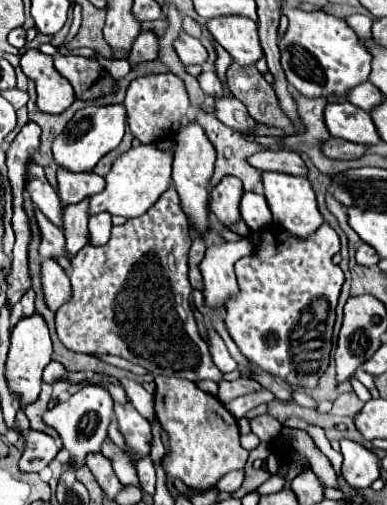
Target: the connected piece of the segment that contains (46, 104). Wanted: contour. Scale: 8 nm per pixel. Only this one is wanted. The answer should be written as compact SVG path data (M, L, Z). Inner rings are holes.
M26 50L20 58L22 72L36 82L38 108L48 114L60 114L74 102L74 92L68 80L64 80L54 64L52 56L42 54L40 50Z

